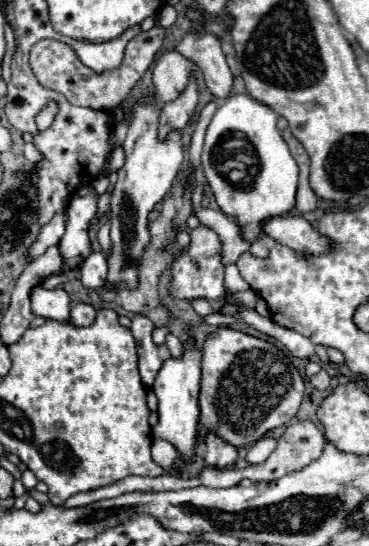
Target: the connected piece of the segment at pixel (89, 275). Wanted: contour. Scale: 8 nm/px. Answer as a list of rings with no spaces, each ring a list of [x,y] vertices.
[[[92,252],[82,264],[80,280],[86,288],[100,290],[104,286],[104,280],[106,280],[106,270],[108,270],[108,266],[106,266],[104,254],[102,252]]]

